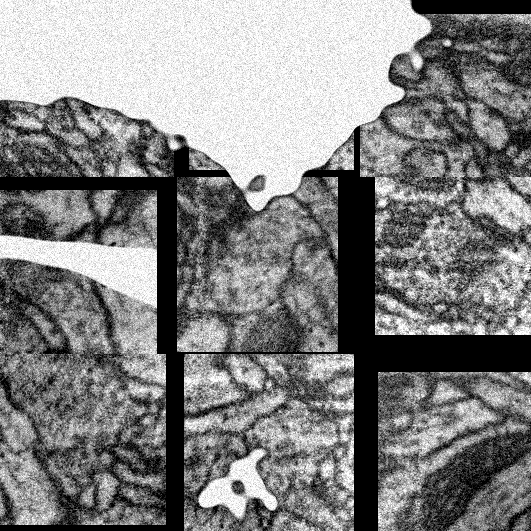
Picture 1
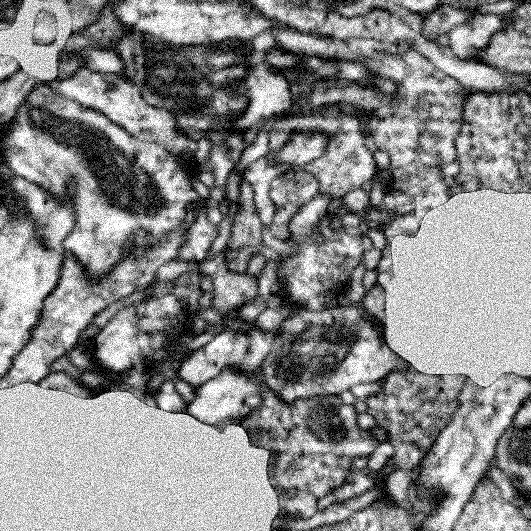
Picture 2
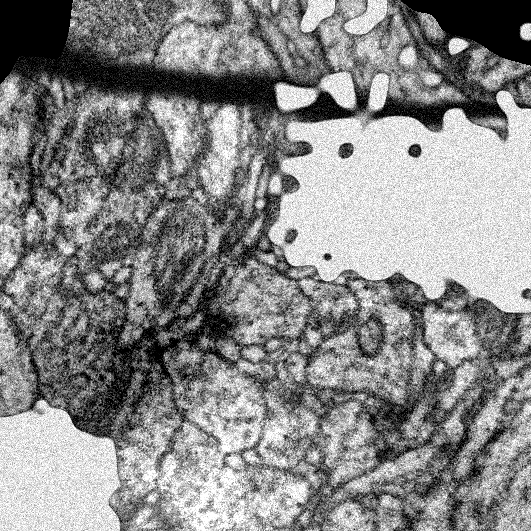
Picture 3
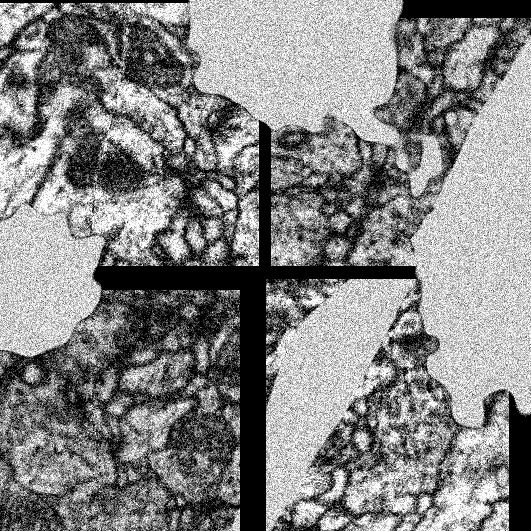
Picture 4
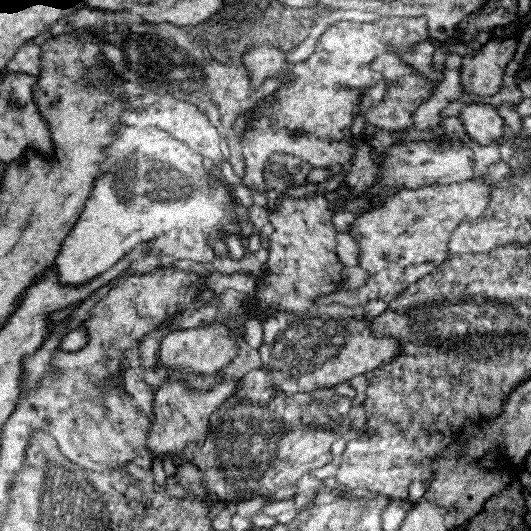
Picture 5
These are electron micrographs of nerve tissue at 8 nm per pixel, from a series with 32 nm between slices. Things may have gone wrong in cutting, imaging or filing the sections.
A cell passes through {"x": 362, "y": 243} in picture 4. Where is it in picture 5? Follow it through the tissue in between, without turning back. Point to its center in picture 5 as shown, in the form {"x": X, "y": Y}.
{"x": 403, "y": 235}

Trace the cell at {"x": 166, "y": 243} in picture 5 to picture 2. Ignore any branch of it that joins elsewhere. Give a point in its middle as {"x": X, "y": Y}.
{"x": 125, "y": 186}

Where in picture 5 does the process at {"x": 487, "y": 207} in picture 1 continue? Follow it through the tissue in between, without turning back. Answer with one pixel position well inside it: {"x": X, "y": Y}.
{"x": 178, "y": 416}

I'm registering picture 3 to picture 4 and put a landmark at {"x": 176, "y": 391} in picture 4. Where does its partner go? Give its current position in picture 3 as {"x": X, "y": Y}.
{"x": 196, "y": 152}

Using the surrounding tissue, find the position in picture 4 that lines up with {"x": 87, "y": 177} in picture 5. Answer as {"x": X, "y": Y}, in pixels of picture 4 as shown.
{"x": 52, "y": 155}

